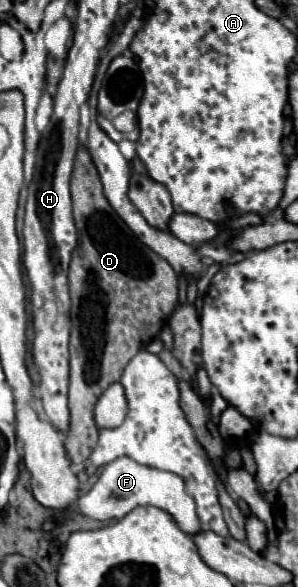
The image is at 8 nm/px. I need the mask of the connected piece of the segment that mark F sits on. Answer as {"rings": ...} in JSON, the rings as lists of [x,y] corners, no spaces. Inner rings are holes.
{"rings":[[[118,458],[110,464],[106,464],[104,472],[100,474],[98,482],[92,486],[88,494],[82,494],[78,500],[78,508],[84,516],[94,520],[120,520],[122,516],[130,514],[136,506],[156,506],[166,510],[174,516],[174,520],[182,526],[182,530],[190,536],[196,536],[202,532],[194,498],[186,492],[186,484],[180,476],[174,476],[172,472],[142,466],[130,458]]]}

